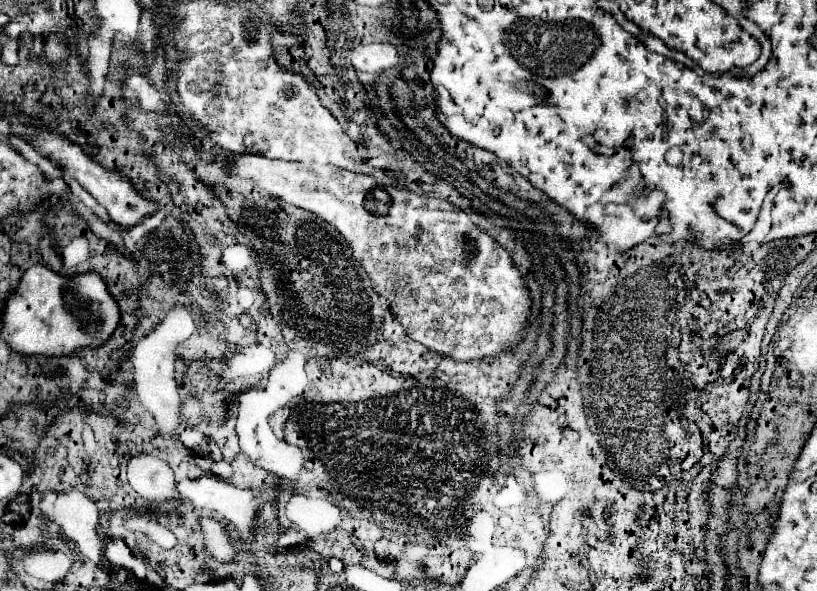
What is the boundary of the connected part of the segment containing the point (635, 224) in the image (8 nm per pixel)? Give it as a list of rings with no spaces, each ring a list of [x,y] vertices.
[[[610,203],[600,232],[607,246],[622,252],[654,237],[657,223],[657,219],[640,219],[630,205]]]

